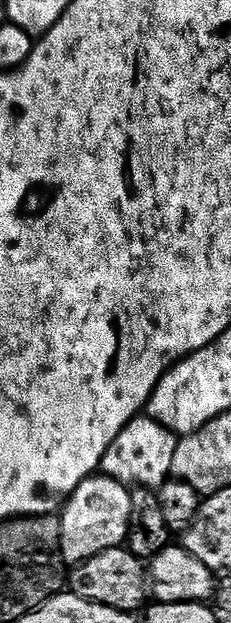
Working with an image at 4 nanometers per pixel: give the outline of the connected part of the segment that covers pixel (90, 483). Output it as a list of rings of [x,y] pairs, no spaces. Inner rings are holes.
[[[93,474],[82,481],[59,513],[60,554],[65,565],[79,566],[106,550],[121,547],[128,538],[131,501],[131,491],[109,476]]]

